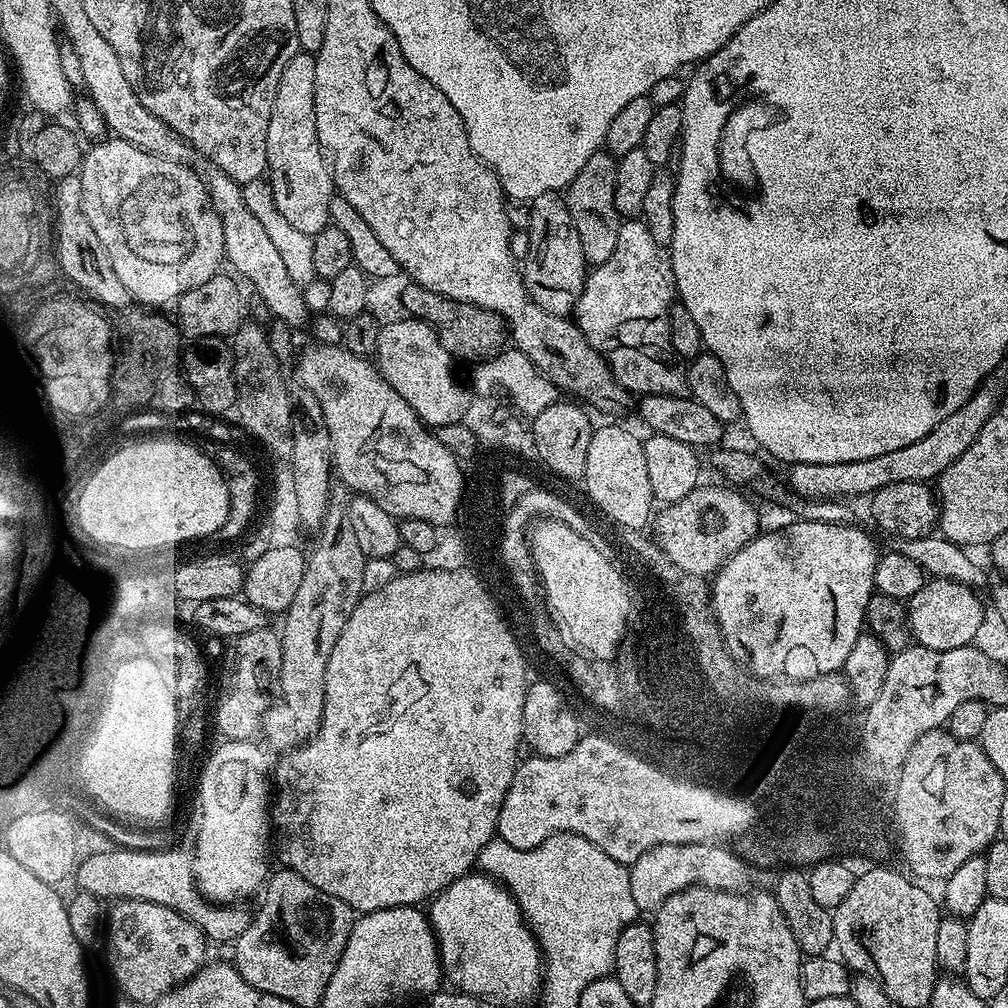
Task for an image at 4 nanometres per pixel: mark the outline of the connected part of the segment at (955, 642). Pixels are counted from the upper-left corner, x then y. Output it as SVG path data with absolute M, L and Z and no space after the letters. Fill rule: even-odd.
M929 579L907 601L908 625L912 631L912 639L921 648L938 650L958 650L967 648L973 643L978 626L981 625L986 613L975 596L973 589L967 584L959 584L953 580Z

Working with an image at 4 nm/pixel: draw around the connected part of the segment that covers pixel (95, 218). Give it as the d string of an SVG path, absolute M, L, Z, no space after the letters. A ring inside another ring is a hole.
M104 138L93 144L96 145L93 148L89 147L85 151L84 159L80 161L78 169L82 194L84 195L82 201L84 212L88 215L90 226L94 226L94 234L98 234L98 242L102 242L102 246L106 246L106 254L110 254L114 274L118 274L118 278L122 281L122 286L128 292L129 297L135 303L137 300L140 304L164 304L167 300L175 302L179 300L182 294L186 294L186 290L194 290L194 286L202 286L202 282L206 282L206 278L217 275L221 271L220 263L223 265L226 260L224 255L224 234L220 215L216 212L216 207L212 204L211 197L208 196L208 189L204 187L201 173L188 168L192 166L187 163L168 160L165 156L155 156L152 152L142 150L138 146L119 138Z

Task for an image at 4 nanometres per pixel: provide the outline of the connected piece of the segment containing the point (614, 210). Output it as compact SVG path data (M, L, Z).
M607 150L595 152L586 161L586 166L568 183L566 199L570 218L574 218L574 230L582 238L582 254L589 265L595 266L606 262L618 246L618 230L622 217L618 206L614 206L614 186L616 185L617 157Z

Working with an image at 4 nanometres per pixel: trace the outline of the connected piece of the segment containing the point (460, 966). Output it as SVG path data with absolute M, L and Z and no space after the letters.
M483 874L458 878L431 901L430 919L440 947L440 966L453 989L466 996L479 996L500 1004L524 1004L541 995L544 978L544 958L540 943L532 935L528 922L520 912L518 902L499 880Z

